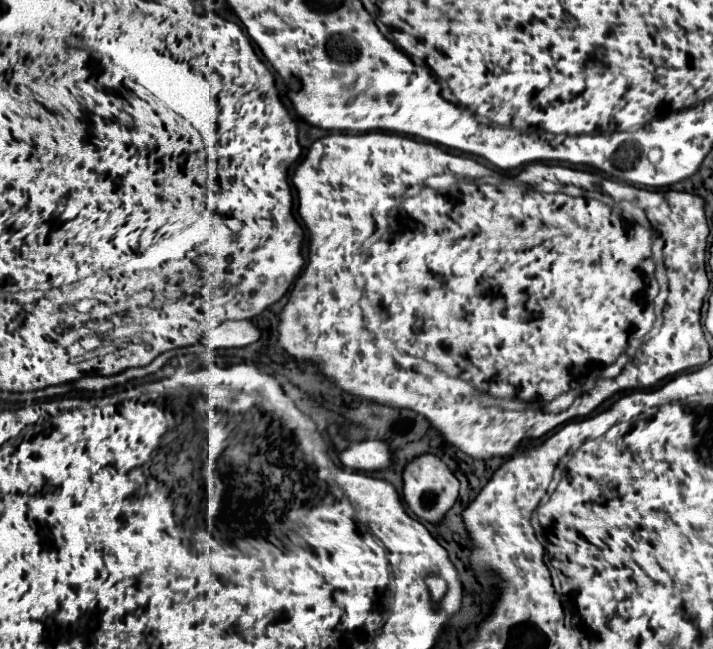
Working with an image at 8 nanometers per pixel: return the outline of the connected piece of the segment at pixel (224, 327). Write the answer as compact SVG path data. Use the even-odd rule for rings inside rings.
M250 320L222 322L216 330L206 332L202 342L208 348L242 348L260 338L260 330Z

